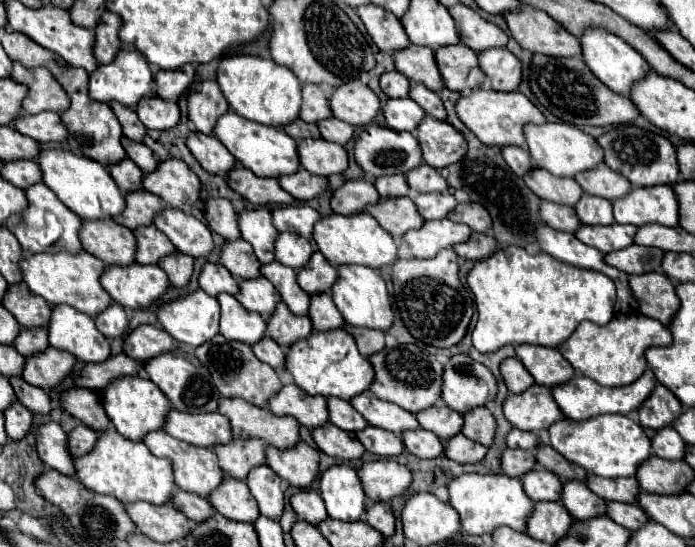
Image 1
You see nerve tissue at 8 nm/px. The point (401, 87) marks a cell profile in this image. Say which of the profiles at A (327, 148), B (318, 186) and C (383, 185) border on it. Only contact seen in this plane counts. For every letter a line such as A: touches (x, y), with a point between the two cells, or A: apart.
A: apart
B: apart
C: apart

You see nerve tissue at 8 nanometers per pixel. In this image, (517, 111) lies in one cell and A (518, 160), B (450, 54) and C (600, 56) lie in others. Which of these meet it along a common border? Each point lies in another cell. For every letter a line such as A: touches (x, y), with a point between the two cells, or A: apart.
A: touches (513, 145)
B: touches (471, 89)
C: apart

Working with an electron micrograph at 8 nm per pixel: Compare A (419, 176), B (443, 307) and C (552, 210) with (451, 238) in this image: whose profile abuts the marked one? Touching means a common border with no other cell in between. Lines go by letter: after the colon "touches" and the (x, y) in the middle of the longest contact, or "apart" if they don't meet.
A: apart
B: touches (433, 256)
C: apart

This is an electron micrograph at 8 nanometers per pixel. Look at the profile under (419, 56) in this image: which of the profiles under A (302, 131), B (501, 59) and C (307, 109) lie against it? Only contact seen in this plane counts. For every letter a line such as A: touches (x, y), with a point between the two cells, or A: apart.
A: apart
B: apart
C: apart

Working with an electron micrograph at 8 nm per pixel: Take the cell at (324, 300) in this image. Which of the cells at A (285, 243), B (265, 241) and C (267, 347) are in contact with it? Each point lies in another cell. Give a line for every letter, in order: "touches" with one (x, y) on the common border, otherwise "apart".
A: apart
B: apart
C: apart

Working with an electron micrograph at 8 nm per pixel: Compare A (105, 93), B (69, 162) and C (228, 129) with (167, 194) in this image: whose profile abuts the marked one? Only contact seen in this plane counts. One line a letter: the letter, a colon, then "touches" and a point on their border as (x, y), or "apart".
A: apart
B: apart
C: apart

